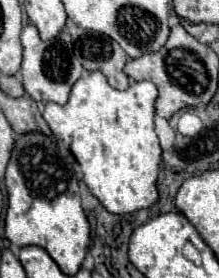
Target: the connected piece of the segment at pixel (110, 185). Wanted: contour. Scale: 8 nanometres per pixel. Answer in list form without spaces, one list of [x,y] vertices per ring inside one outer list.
[[[95,71],[95,73],[85,73],[73,85],[69,101],[65,105],[57,105],[57,103],[45,105],[43,119],[51,127],[53,135],[75,155],[85,185],[109,213],[117,213],[117,215],[135,213],[139,209],[151,207],[159,197],[157,177],[159,177],[159,165],[163,161],[161,157],[163,151],[155,135],[155,123],[153,123],[155,101],[157,101],[157,87],[151,81],[139,81],[129,85],[125,91],[119,91],[107,83],[103,73]]]

